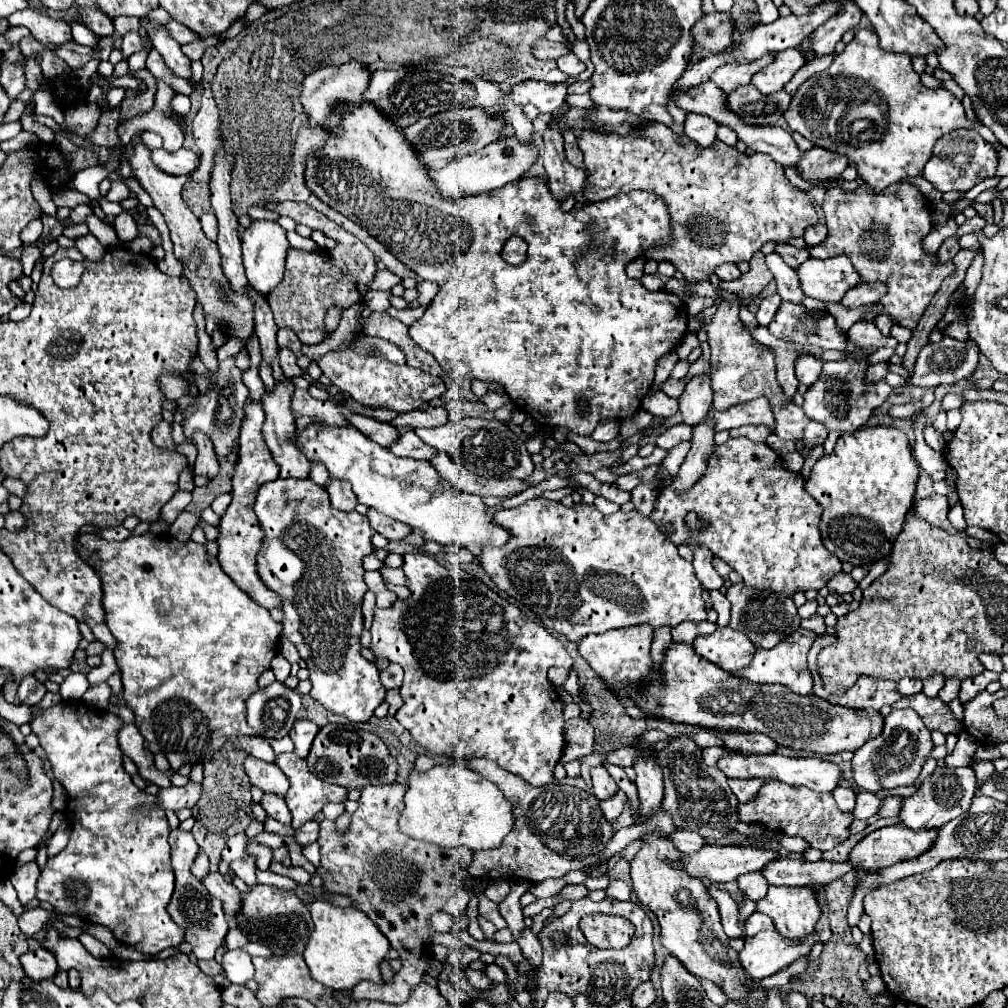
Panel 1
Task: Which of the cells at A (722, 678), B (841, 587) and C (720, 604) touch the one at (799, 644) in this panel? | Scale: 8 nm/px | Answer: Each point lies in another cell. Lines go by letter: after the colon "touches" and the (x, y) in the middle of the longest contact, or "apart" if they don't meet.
A: touches (771, 683)
B: apart
C: apart

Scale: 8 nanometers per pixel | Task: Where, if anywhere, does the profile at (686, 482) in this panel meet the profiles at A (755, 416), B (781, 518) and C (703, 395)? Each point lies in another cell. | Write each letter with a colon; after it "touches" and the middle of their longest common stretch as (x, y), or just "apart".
A: touches (713, 423)
B: touches (698, 478)
C: touches (701, 422)

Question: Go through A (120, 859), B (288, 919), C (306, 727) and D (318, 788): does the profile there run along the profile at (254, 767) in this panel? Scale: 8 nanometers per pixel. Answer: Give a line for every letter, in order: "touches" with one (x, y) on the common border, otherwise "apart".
A: apart
B: apart
C: apart
D: touches (286, 777)

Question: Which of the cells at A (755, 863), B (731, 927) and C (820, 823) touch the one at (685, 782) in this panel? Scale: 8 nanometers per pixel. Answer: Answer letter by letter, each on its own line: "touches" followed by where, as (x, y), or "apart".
A: touches (724, 844)
B: apart
C: touches (738, 813)

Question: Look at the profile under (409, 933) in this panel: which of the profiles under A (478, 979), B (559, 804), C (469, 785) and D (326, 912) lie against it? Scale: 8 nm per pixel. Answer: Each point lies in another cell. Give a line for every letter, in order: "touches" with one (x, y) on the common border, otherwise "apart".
A: apart
B: touches (470, 862)
C: touches (421, 839)
D: touches (374, 925)

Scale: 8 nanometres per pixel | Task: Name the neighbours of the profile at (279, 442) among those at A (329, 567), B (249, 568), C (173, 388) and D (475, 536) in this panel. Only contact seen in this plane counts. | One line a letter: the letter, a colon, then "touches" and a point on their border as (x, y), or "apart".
A: touches (293, 477)
B: touches (265, 439)
C: apart
D: touches (299, 447)

